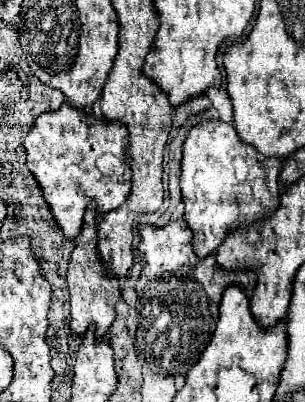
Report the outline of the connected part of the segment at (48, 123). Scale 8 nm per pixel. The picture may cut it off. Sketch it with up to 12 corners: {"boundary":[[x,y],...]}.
{"boundary":[[62,104],[22,142],[56,226],[74,240],[130,194],[128,132]]}

